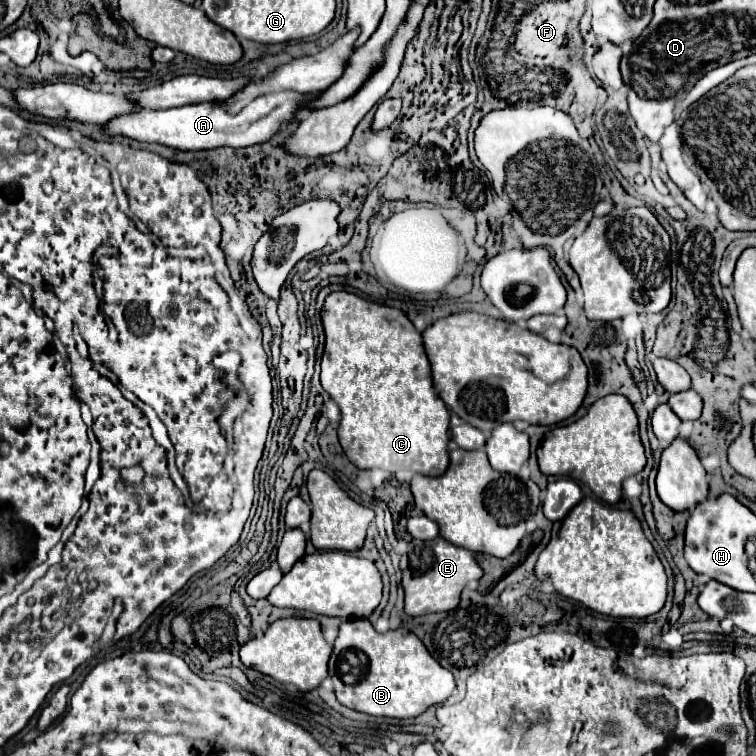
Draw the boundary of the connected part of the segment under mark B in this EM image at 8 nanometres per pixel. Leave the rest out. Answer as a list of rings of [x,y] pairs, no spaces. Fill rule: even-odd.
[[[352,618],[340,624],[340,634],[334,642],[334,650],[330,658],[330,678],[334,682],[336,698],[344,706],[370,716],[388,716],[388,718],[416,718],[422,712],[426,712],[430,706],[446,702],[452,690],[456,688],[452,672],[442,668],[440,662],[432,658],[432,654],[426,650],[420,638],[416,638],[416,634],[412,634],[406,628],[380,634],[366,618]]]

